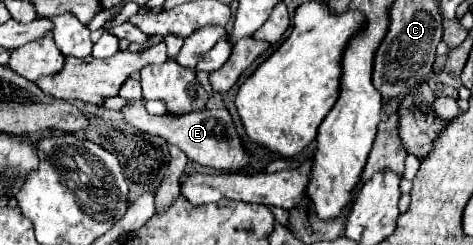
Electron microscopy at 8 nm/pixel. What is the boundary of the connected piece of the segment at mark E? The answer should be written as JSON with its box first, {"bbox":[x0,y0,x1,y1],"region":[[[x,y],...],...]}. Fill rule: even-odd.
{"bbox":[121,98,249,172],"region":[[[139,98],[139,100],[127,100],[127,106],[121,108],[121,114],[123,114],[125,122],[129,122],[131,126],[139,128],[145,134],[165,138],[169,144],[183,150],[189,160],[193,160],[201,166],[209,166],[217,172],[225,172],[225,170],[239,170],[249,162],[249,156],[245,154],[241,138],[233,126],[231,114],[225,108],[187,112],[181,116],[175,116],[175,114],[153,116],[145,110],[145,100]]]}

